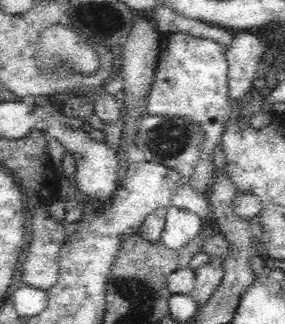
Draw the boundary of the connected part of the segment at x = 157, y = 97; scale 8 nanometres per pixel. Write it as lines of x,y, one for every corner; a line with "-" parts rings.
183,32
161,33
159,61
146,97
146,113
167,115
171,118
185,117
202,127
204,152
186,184
201,194
209,194
216,167
212,152
220,139
230,117
235,115
235,105
229,91
227,46
208,38
191,36

